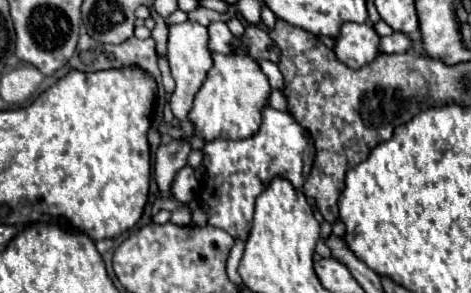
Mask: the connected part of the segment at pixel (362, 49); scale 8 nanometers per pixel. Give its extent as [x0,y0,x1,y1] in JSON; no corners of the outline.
[335,22,379,68]

